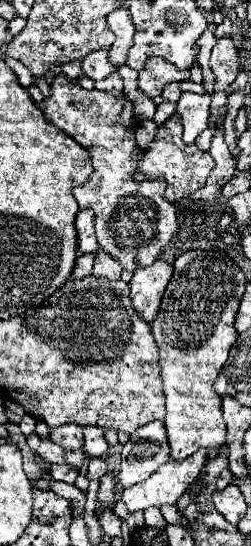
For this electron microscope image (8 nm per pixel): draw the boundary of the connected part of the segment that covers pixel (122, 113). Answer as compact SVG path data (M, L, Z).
M64 74L56 76L50 88L50 96L40 104L48 122L72 136L82 148L88 150L92 162L92 176L74 190L74 198L80 210L90 208L94 212L96 240L102 250L114 256L124 270L134 272L150 266L162 254L164 246L178 230L176 206L162 198L166 184L160 182L134 182L134 170L142 158L142 150L136 146L134 132L136 120L132 104L126 96L112 96L100 90L84 90L76 82L68 82Z

